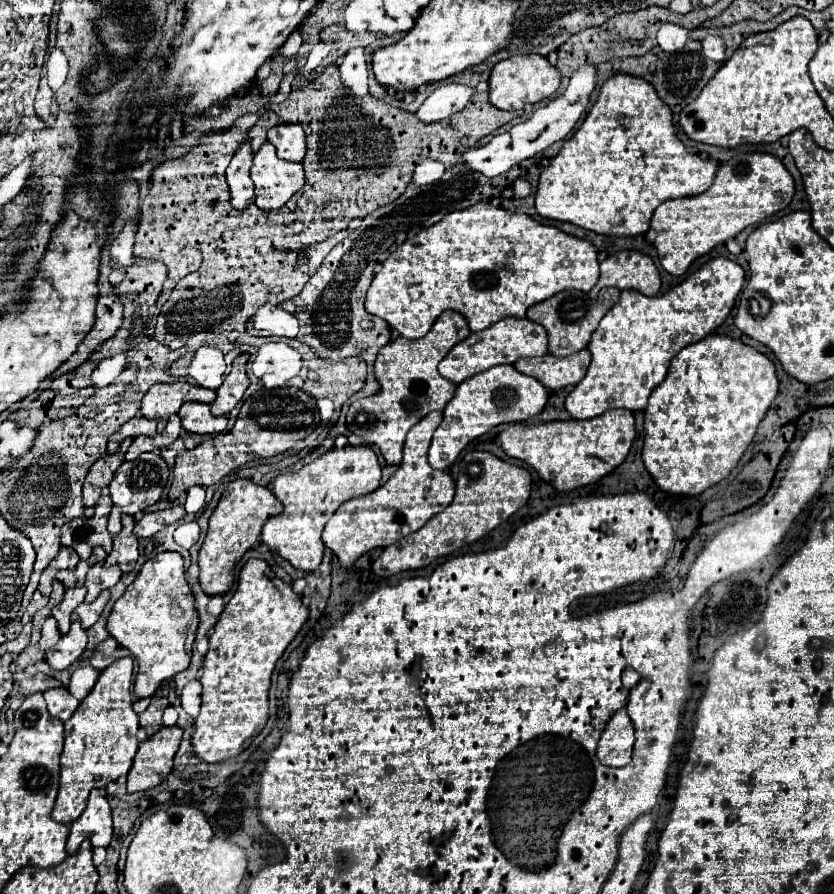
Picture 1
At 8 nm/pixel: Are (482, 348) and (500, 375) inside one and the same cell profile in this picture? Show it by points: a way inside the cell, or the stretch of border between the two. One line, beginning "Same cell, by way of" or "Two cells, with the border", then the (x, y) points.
Two cells, with the border (457, 385), (494, 366), (499, 366), (500, 364), (514, 365)

